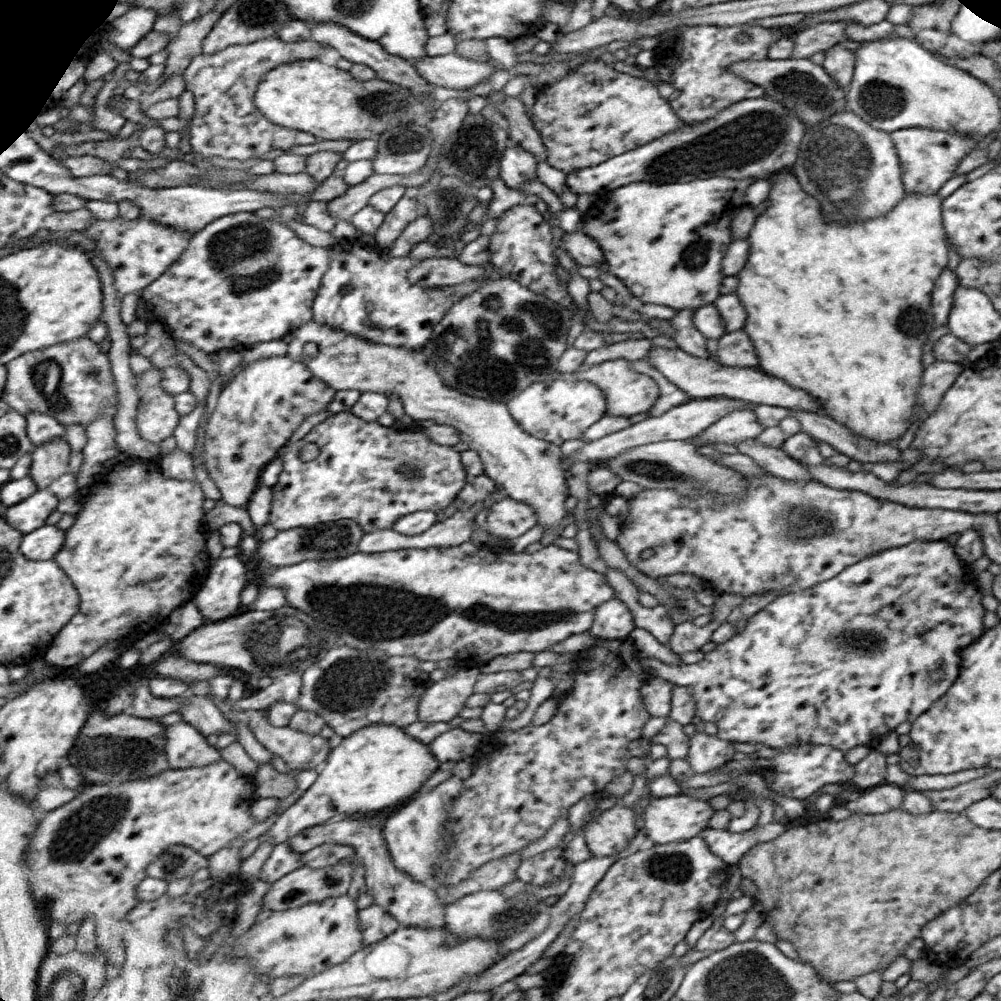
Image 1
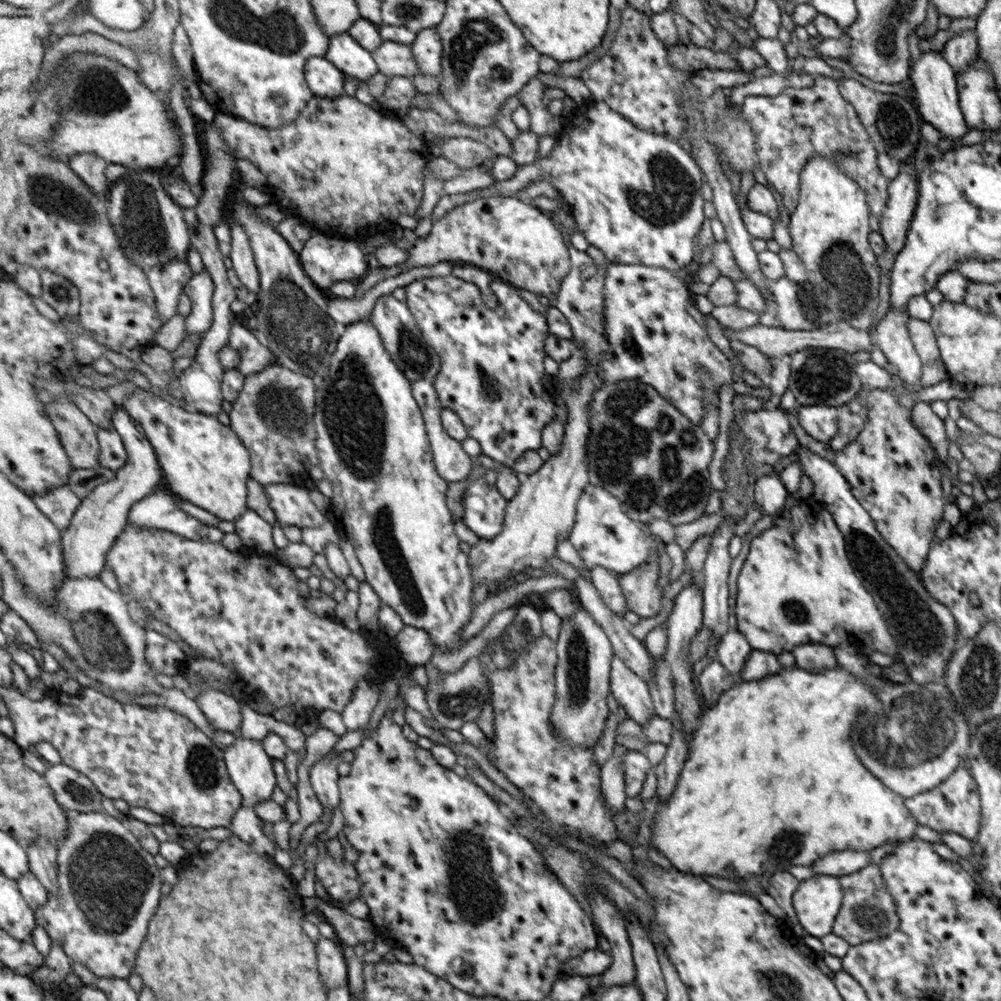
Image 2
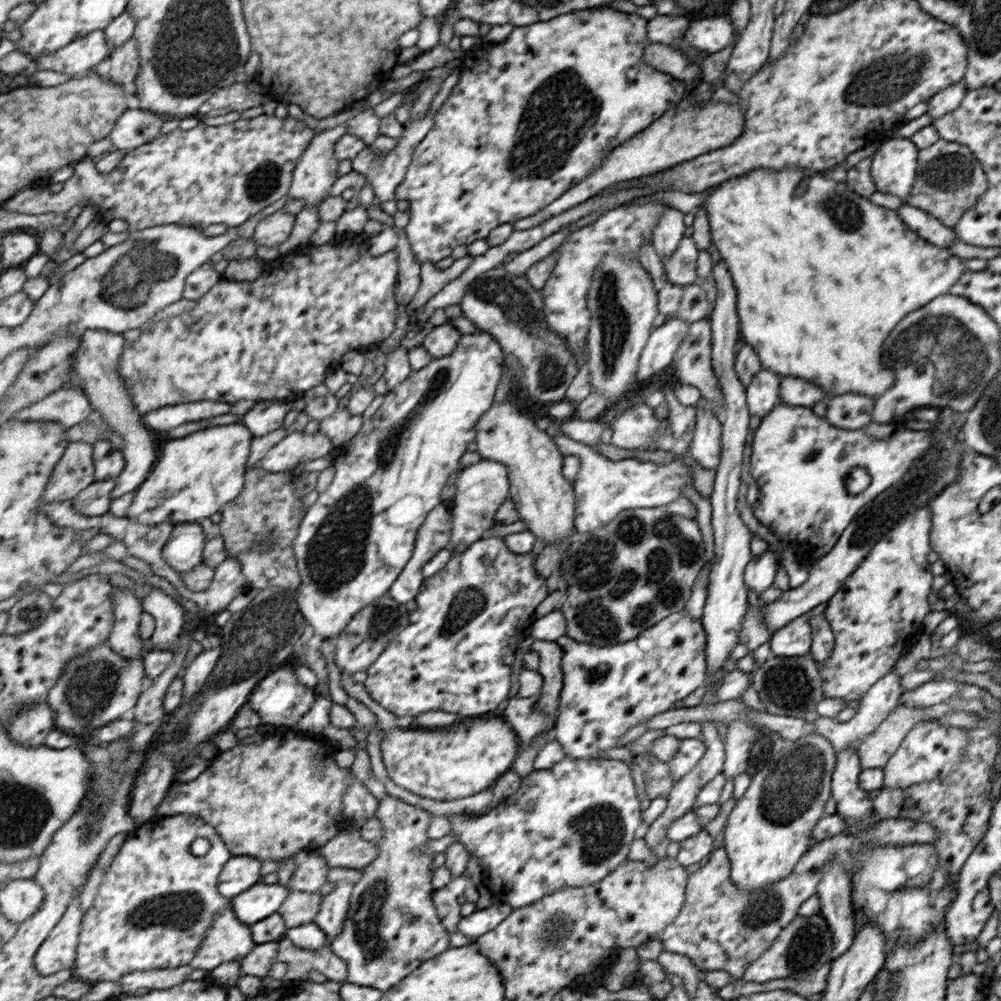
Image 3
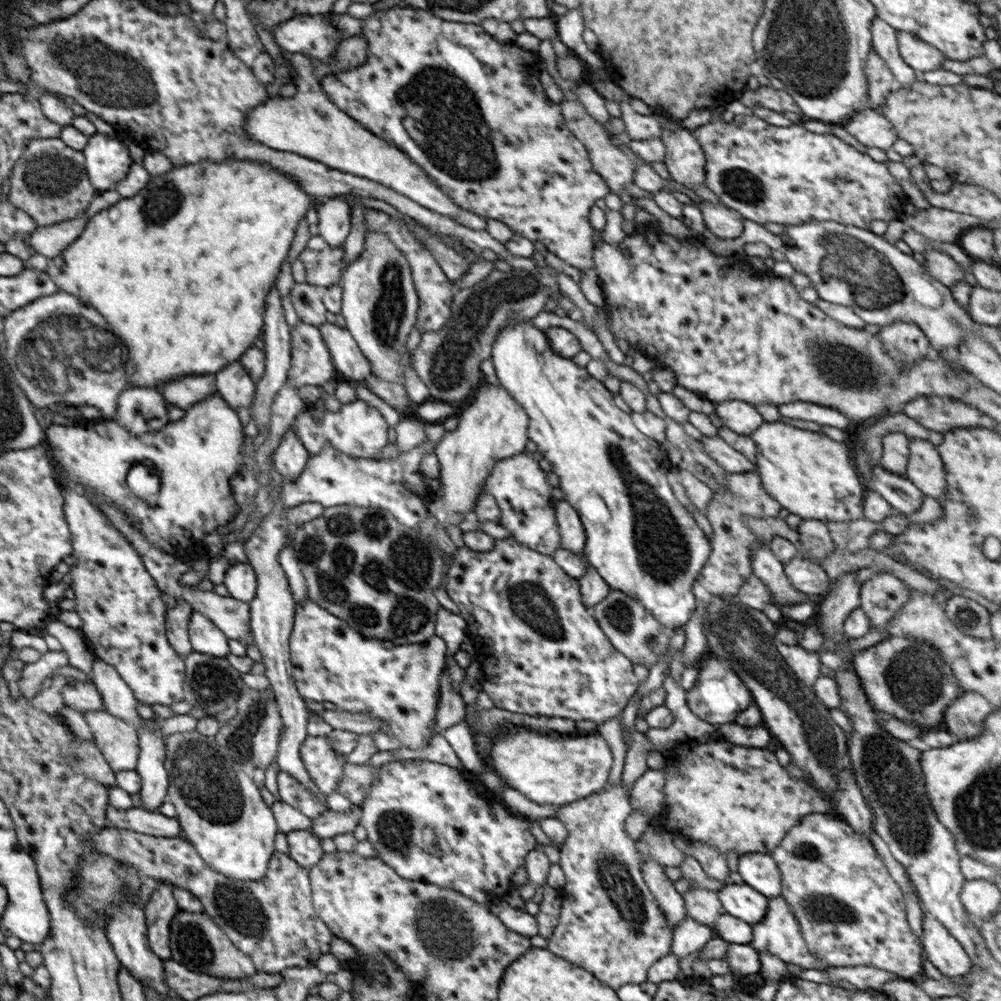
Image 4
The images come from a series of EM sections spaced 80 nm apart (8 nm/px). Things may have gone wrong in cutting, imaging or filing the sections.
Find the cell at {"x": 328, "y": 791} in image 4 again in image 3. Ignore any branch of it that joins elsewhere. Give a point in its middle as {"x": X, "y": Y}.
{"x": 690, "y": 751}

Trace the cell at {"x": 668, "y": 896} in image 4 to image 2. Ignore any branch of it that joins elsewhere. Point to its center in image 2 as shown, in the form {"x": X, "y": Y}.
{"x": 426, "y": 49}

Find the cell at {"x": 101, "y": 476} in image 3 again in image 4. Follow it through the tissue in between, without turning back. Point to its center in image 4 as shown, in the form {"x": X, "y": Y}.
{"x": 896, "y": 453}

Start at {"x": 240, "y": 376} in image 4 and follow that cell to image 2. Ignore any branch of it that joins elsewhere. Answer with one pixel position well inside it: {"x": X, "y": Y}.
{"x": 732, "y": 649}

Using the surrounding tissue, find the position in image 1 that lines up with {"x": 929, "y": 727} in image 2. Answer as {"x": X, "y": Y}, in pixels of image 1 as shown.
{"x": 845, "y": 159}

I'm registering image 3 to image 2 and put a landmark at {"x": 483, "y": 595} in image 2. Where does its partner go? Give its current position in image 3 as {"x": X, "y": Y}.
{"x": 502, "y": 404}

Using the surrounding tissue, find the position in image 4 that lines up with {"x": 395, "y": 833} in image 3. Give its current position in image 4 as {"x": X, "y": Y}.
{"x": 605, "y": 833}

